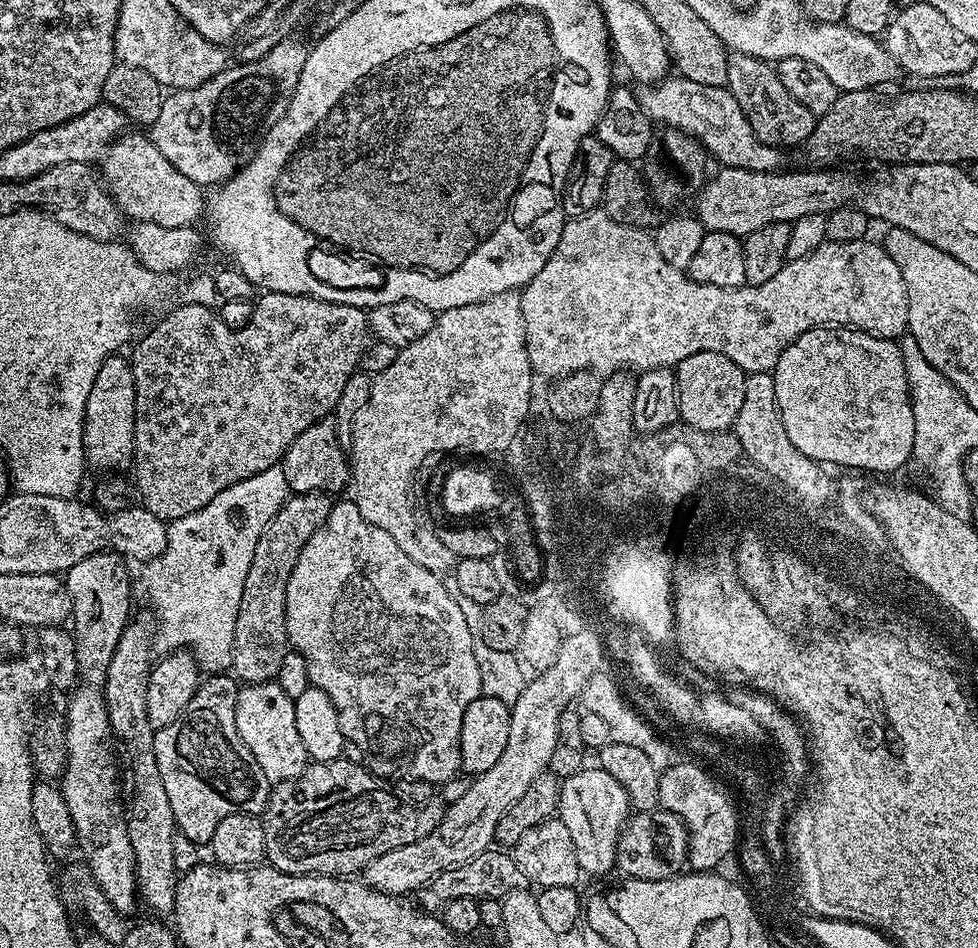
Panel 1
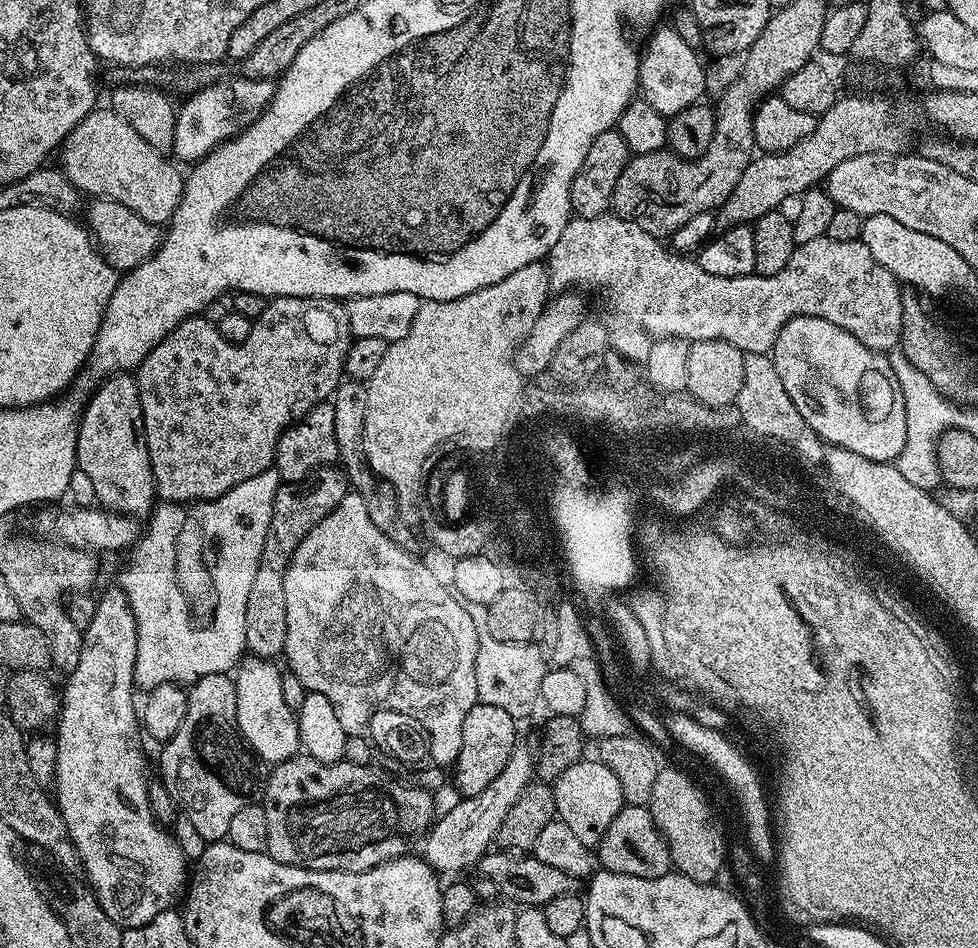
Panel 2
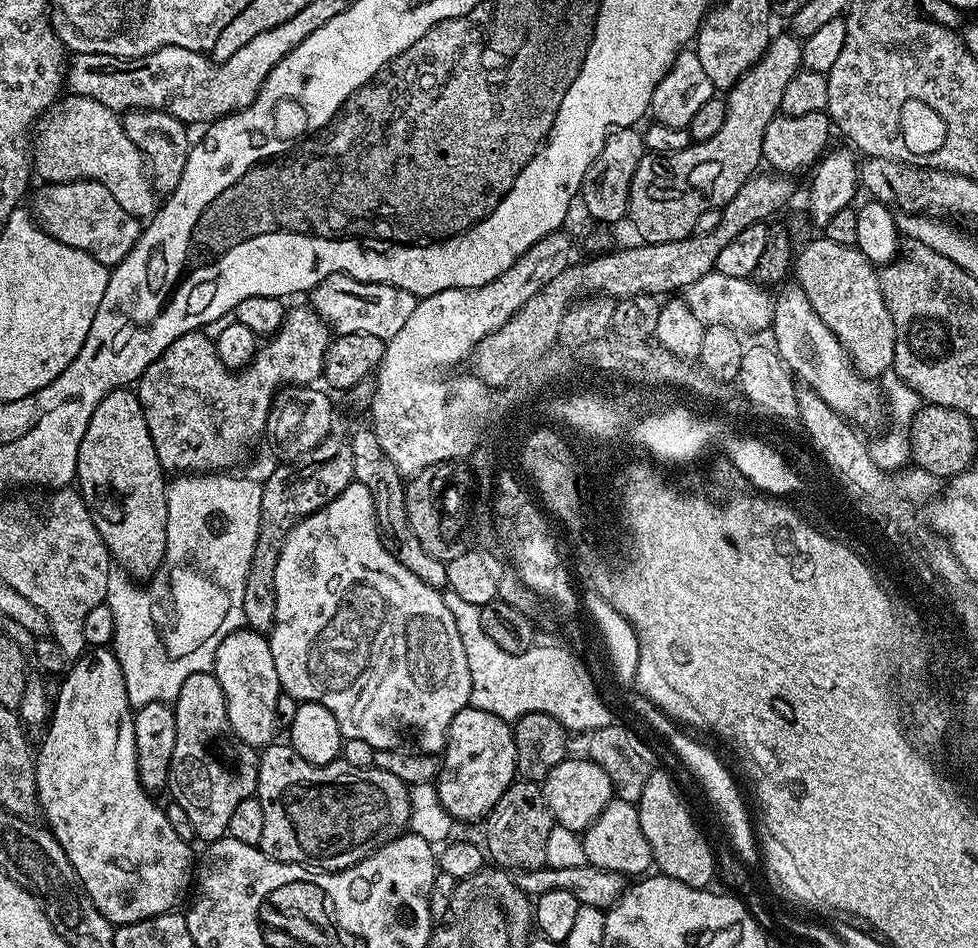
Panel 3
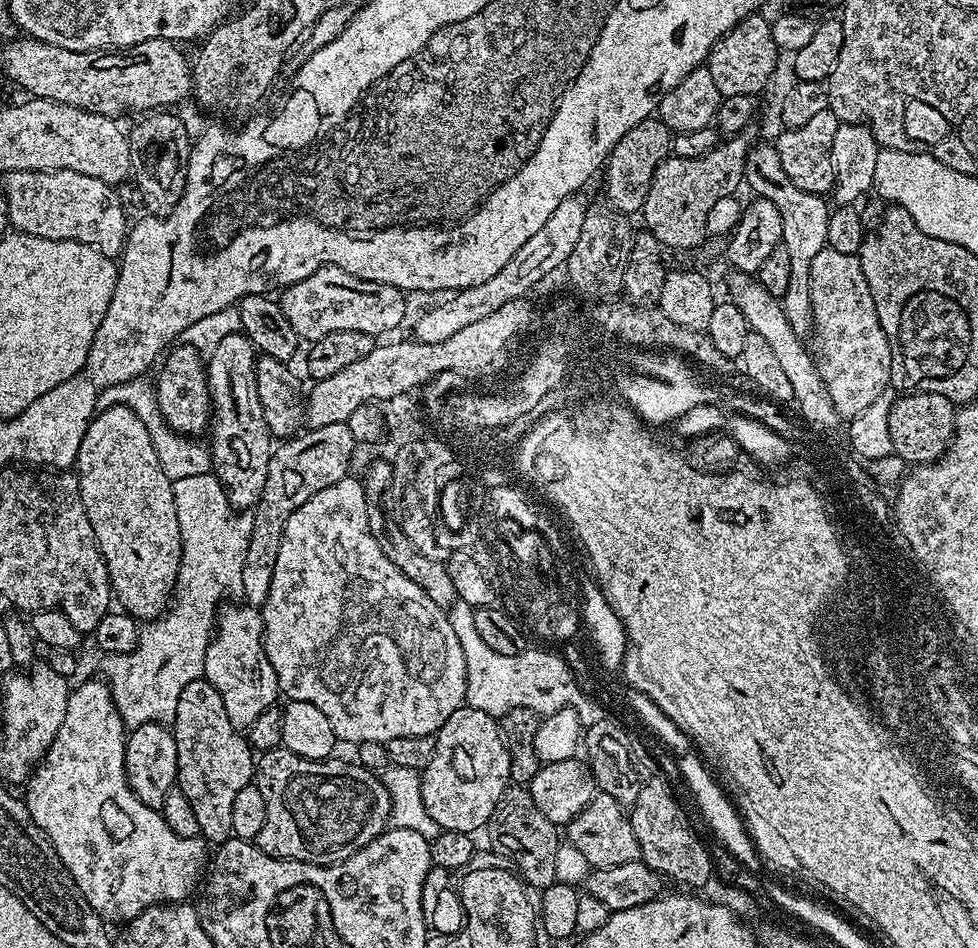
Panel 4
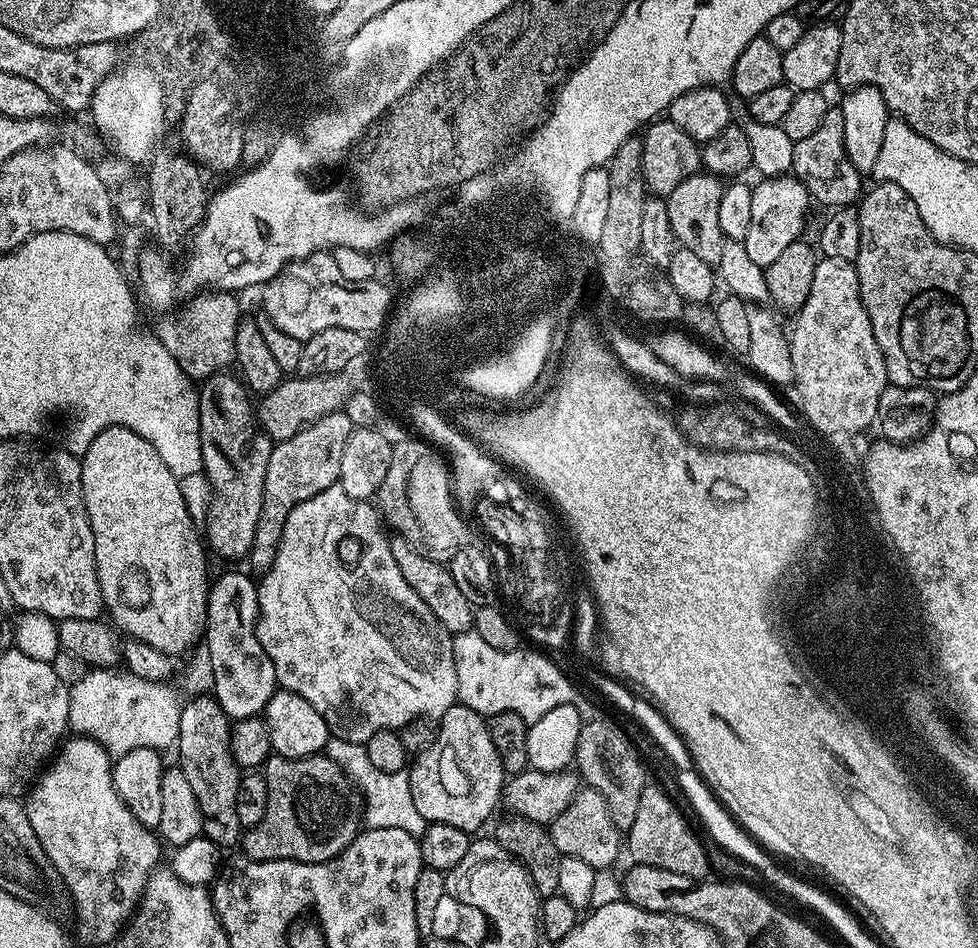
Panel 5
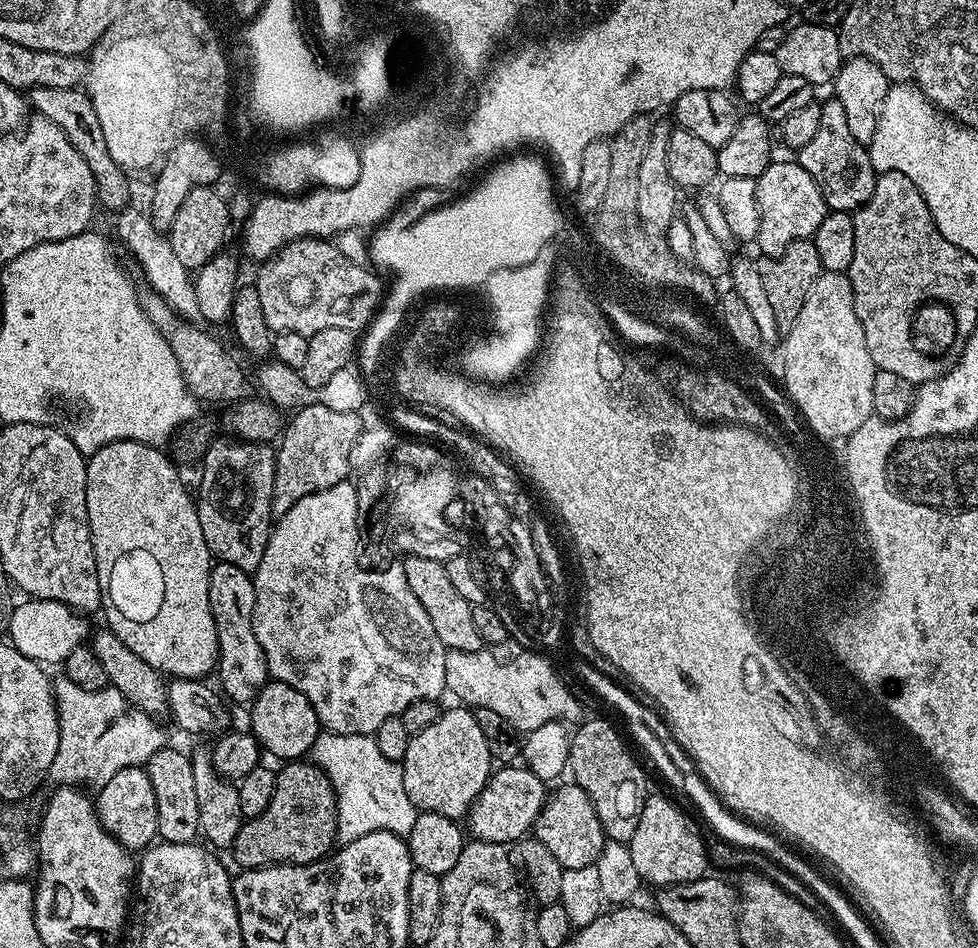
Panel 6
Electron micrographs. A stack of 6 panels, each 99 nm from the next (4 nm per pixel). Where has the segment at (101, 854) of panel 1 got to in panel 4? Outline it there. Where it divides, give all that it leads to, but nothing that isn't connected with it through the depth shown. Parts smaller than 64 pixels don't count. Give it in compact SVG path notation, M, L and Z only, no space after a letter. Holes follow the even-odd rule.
M97 678L97 680L84 680L77 688L75 685L69 691L68 705L66 706L65 717L62 719L62 726L59 727L57 736L54 738L48 752L45 753L44 759L36 765L35 771L26 783L26 789L28 789L26 803L30 810L30 818L34 818L36 825L44 831L44 836L52 843L52 849L58 854L58 858L64 863L66 870L74 878L78 890L82 890L86 902L90 902L90 906L99 914L101 920L105 922L113 920L116 926L133 920L135 916L142 914L147 908L155 904L174 904L187 901L189 899L188 895L192 891L192 895L197 891L198 885L202 880L202 873L206 868L206 856L204 860L205 841L200 836L182 838L178 834L174 834L174 830L170 830L170 826L166 826L163 815L157 809L138 802L134 790L130 790L128 775L124 769L125 743L126 725L124 719L118 714L116 703L112 698L112 692L108 689L107 683L100 678Z

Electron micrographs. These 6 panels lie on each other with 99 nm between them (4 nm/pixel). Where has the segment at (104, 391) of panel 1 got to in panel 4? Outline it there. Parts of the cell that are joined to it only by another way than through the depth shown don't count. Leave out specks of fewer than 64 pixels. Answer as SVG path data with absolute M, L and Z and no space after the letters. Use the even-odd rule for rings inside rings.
M124 402L114 405L113 408L101 407L96 415L93 416L90 426L82 438L82 446L76 455L74 468L80 479L82 505L85 506L86 515L90 520L90 525L93 526L94 538L97 540L100 555L103 556L106 570L109 572L109 582L111 584L111 591L114 593L115 603L119 605L123 611L127 612L129 616L140 622L155 620L156 617L164 615L166 609L169 607L170 601L173 599L176 579L180 573L182 534L178 530L178 510L174 506L172 481L168 479L164 468L160 465L160 459L154 450L154 442L146 430L142 418L138 418L138 414L134 414L134 410L129 408L127 403Z

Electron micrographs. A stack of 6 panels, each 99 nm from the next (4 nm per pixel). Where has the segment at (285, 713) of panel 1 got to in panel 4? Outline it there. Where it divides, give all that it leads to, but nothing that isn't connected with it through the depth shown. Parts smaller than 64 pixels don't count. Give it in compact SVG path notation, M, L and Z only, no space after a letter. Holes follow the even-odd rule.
M224 602L219 605L216 623L212 634L212 642L206 650L206 658L204 659L203 679L210 682L210 686L214 686L214 690L218 690L218 694L222 694L222 702L226 702L226 718L230 718L230 722L235 728L247 730L256 718L267 708L277 703L278 689L276 686L276 675L274 674L274 666L270 666L270 658L266 658L266 650L264 649L264 617L261 609L252 607L247 602L239 602L240 604L228 604Z

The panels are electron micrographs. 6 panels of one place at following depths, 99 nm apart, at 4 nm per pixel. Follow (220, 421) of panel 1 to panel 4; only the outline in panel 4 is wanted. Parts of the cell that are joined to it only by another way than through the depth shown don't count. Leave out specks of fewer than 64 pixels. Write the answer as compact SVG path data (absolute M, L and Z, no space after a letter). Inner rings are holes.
M181 343L163 357L159 368L154 391L160 413L164 415L168 427L174 432L183 432L185 436L193 438L199 437L199 432L207 433L212 419L212 399L208 393L205 357L190 345Z

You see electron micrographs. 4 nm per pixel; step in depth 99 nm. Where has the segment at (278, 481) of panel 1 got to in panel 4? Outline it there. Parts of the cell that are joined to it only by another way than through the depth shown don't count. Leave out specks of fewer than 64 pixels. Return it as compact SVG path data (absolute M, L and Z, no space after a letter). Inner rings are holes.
M212 472L197 474L191 478L172 481L174 506L178 510L178 530L182 534L180 573L174 589L175 603L164 615L149 620L139 629L136 646L131 652L110 652L103 657L103 679L112 692L116 709L129 729L143 724L171 725L178 710L178 698L190 682L201 679L204 674L206 650L212 642L218 605L231 588L235 589L242 578L242 562L246 562L246 546L250 542L252 517L247 511L237 510L228 501L228 495L220 479Z

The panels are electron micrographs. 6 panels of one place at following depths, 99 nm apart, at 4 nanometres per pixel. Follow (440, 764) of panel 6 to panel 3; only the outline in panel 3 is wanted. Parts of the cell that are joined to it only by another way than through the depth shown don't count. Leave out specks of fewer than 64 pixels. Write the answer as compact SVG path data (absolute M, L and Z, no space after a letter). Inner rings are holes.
M471 706L454 714L454 722L450 722L448 727L448 743L444 745L441 770L434 781L438 798L453 821L483 821L498 798L502 798L512 781L517 779L512 729L509 721Z

